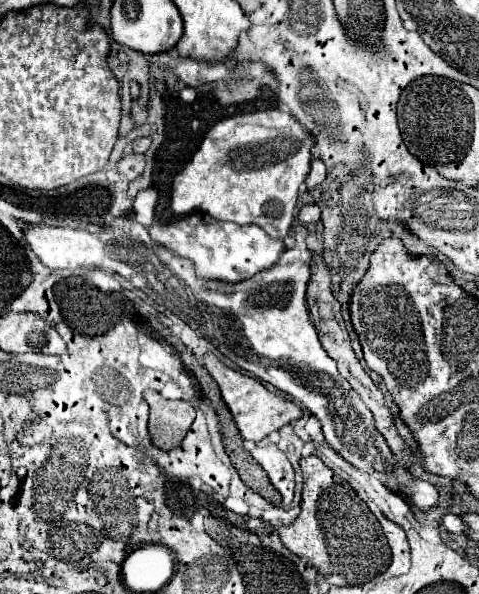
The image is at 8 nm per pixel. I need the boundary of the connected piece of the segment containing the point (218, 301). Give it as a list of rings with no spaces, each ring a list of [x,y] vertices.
[[[317,203],[303,205],[295,217],[295,237],[289,249],[273,267],[239,283],[197,277],[195,265],[189,259],[167,251],[149,235],[145,225],[131,217],[117,217],[109,231],[103,231],[101,235],[91,235],[79,229],[49,227],[43,223],[29,225],[25,239],[35,255],[51,269],[101,267],[129,279],[157,305],[167,307],[197,331],[197,335],[213,343],[235,365],[261,381],[271,383],[295,403],[305,405],[309,413],[321,421],[327,443],[345,461],[379,479],[389,491],[407,499],[411,507],[427,513],[437,507],[437,489],[431,483],[413,477],[391,453],[387,441],[375,429],[371,411],[367,411],[347,379],[339,375],[335,361],[323,351],[315,325],[309,319],[305,289],[311,275],[311,253],[305,239],[307,225],[319,221],[319,217],[321,209]]]

